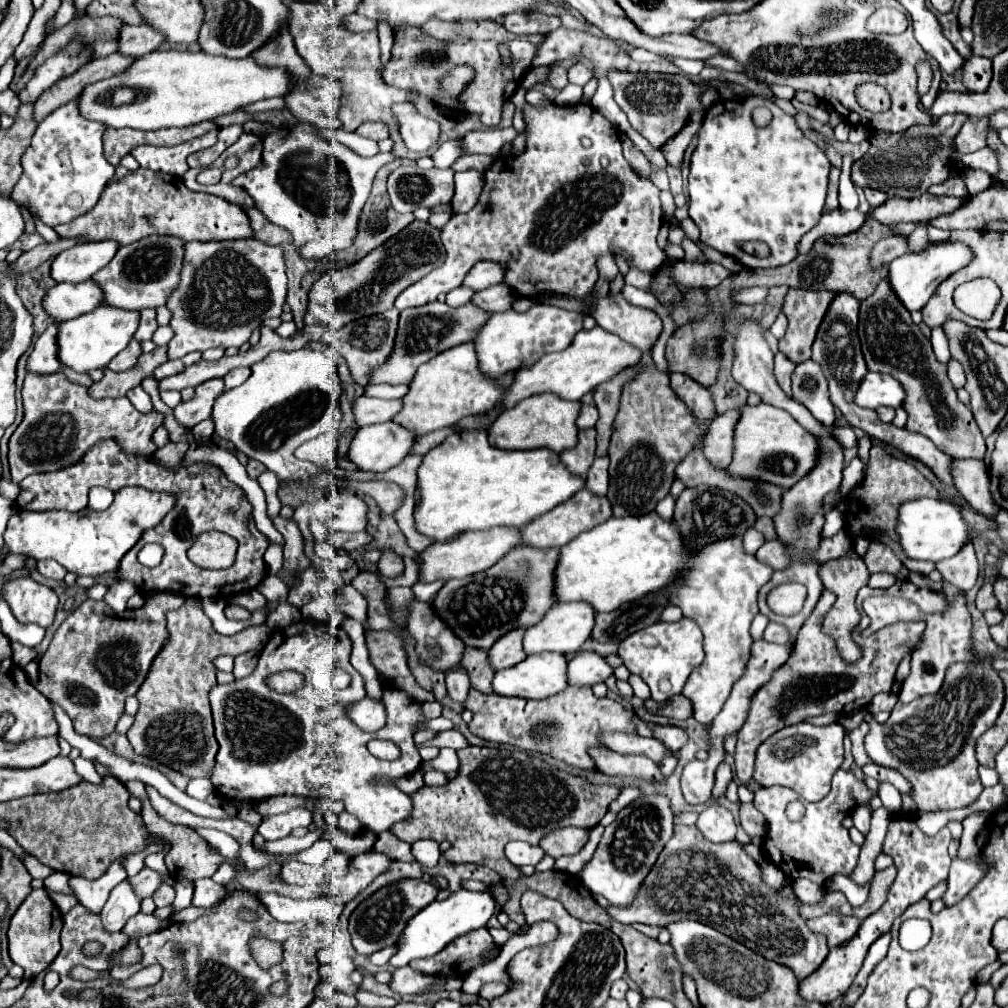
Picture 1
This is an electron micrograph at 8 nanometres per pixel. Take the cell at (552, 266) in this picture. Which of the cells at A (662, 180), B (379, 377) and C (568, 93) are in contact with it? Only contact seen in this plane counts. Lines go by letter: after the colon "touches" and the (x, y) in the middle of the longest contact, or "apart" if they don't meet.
A: touches (654, 184)
B: touches (418, 305)
C: touches (565, 105)

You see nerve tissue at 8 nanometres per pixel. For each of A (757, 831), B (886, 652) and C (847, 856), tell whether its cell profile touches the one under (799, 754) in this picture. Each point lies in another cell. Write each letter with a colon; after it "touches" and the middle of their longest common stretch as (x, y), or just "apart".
A: apart
B: touches (766, 739)
C: touches (785, 786)

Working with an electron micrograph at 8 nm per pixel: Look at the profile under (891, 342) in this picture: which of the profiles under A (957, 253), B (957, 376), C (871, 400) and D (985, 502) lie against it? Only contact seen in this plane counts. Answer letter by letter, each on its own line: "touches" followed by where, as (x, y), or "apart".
A: touches (897, 296)
B: touches (949, 379)
C: touches (894, 379)
D: touches (968, 458)

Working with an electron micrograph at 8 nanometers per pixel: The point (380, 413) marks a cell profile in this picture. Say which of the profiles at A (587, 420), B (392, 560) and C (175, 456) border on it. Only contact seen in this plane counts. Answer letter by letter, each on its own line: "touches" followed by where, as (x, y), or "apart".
A: apart
B: apart
C: apart

